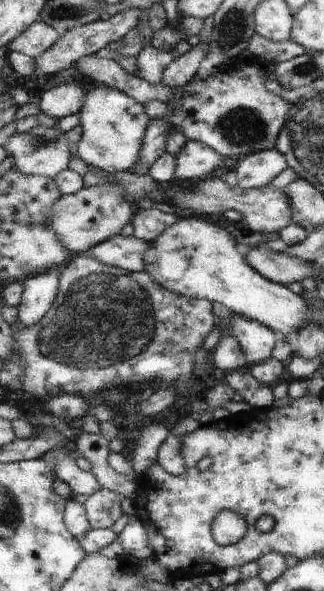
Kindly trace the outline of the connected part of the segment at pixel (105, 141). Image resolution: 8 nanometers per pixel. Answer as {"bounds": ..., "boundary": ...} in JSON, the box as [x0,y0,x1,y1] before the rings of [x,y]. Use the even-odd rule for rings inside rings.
{"bounds":[74,77,153,175],"boundary":[[[84,77],[76,78],[82,79],[88,89],[79,113],[83,137],[74,146],[74,152],[88,167],[104,170],[112,175],[120,171],[133,173],[141,163],[143,139],[153,118],[149,116],[145,106],[122,90],[104,84],[92,84],[84,80]]]}

